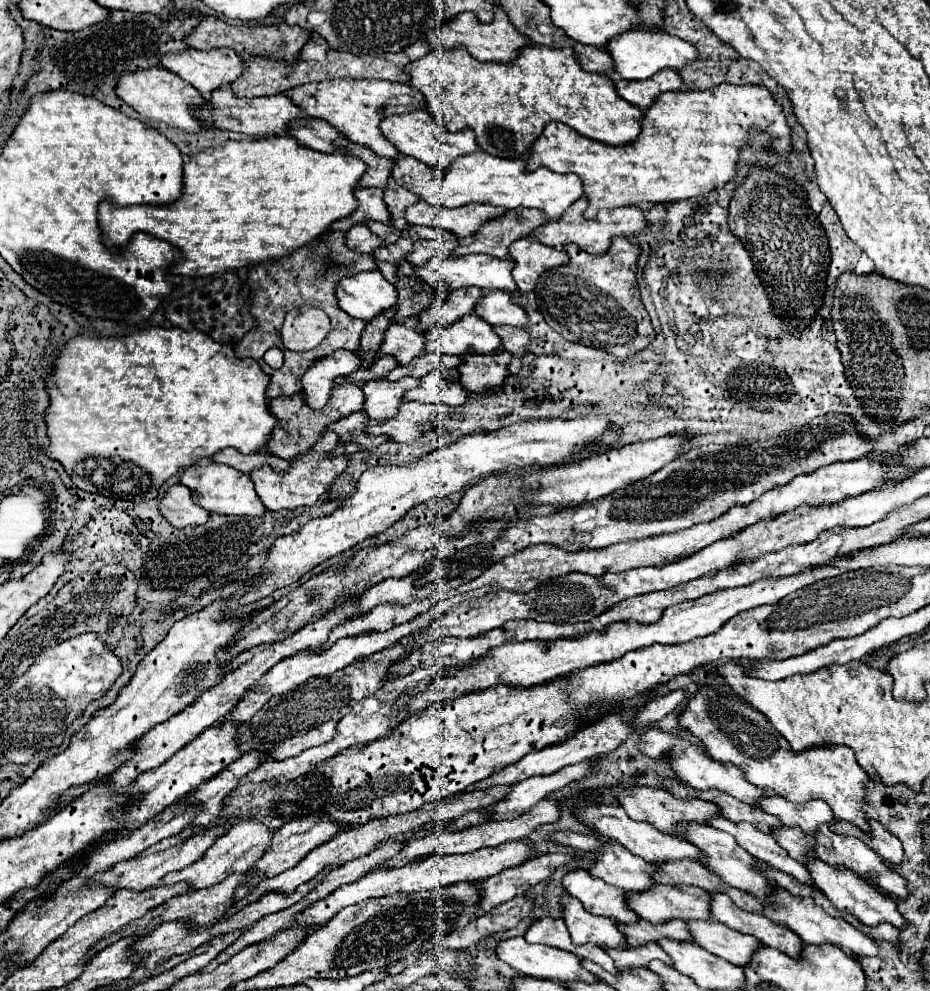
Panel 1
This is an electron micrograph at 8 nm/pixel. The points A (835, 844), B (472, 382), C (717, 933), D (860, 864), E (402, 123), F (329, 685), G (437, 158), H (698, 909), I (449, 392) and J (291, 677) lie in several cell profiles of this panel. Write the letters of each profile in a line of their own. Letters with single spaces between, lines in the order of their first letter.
A D
B
C
E G
F
H
I
J

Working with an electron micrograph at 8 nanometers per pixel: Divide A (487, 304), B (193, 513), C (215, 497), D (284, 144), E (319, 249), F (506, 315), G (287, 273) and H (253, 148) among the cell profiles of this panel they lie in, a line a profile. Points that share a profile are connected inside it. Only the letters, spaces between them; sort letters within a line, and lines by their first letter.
A F
B
C
D H
E G

